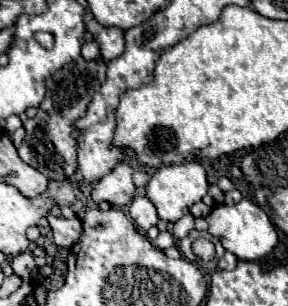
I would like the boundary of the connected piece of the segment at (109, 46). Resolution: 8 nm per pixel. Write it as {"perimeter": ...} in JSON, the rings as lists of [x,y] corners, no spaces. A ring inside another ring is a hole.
{"perimeter":[[[103,27],[95,35],[95,43],[99,45],[99,57],[103,61],[115,59],[125,49],[125,45],[123,45],[123,31],[117,29],[117,27]]]}

